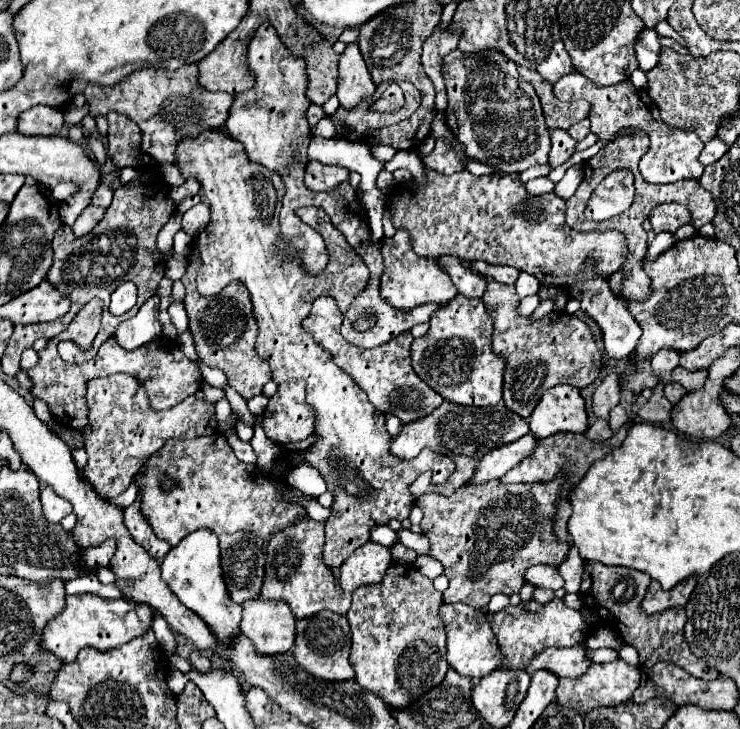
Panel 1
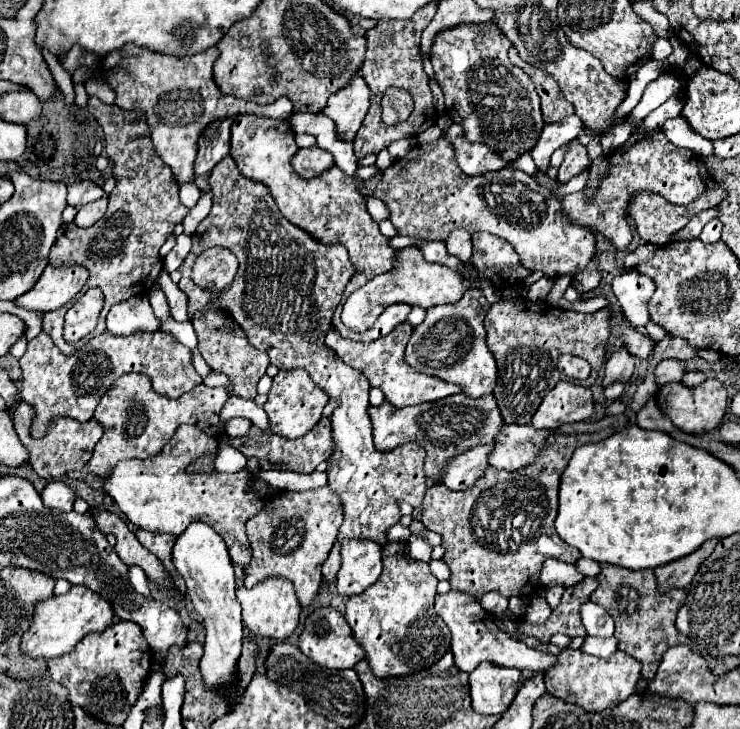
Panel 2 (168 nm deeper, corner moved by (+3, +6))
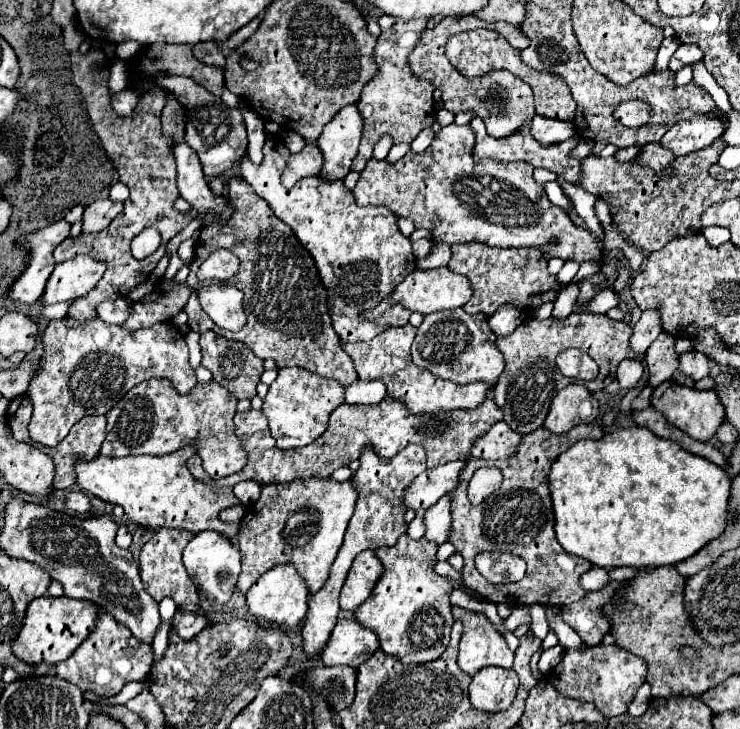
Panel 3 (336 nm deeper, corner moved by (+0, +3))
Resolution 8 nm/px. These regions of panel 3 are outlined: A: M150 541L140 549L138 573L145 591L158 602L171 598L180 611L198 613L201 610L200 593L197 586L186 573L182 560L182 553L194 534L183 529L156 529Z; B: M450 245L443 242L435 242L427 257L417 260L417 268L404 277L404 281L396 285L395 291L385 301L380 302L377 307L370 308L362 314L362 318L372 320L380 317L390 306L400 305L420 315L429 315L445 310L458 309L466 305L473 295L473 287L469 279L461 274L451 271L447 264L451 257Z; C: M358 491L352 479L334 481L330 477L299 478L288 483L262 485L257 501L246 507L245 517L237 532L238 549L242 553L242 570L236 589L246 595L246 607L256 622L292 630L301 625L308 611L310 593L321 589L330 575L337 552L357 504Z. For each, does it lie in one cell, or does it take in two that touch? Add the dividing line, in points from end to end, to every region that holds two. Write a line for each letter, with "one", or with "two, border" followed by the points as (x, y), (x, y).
A: one
B: two, border (446, 266), (442, 265), (430, 269), (417, 268)
C: two, border (310, 592), (304, 578), (291, 563), (280, 563), (269, 568), (246, 594)

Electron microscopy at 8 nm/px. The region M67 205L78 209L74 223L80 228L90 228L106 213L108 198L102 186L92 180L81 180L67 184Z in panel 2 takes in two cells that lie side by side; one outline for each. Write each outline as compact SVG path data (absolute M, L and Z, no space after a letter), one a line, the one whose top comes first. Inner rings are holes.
M81 180L81 182L67 184L67 205L75 206L76 209L104 196L105 190L92 180Z
M105 195L103 198L99 198L89 204L84 204L74 218L74 223L80 228L90 228L93 226L104 214L106 213L108 205L108 198Z

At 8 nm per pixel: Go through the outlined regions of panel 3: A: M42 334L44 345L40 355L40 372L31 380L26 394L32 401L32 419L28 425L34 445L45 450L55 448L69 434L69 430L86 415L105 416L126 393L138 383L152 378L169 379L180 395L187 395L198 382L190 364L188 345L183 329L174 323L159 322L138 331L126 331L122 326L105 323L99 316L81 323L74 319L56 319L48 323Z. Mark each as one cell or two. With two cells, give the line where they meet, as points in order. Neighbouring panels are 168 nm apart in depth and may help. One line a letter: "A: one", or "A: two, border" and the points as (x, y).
A: one

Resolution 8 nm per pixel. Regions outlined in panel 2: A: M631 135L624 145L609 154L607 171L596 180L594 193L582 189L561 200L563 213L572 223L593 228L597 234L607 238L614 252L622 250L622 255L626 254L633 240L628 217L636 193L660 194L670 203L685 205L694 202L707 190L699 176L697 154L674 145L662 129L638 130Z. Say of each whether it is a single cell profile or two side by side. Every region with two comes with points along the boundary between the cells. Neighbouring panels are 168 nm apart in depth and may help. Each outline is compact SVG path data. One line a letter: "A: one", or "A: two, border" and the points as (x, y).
A: one

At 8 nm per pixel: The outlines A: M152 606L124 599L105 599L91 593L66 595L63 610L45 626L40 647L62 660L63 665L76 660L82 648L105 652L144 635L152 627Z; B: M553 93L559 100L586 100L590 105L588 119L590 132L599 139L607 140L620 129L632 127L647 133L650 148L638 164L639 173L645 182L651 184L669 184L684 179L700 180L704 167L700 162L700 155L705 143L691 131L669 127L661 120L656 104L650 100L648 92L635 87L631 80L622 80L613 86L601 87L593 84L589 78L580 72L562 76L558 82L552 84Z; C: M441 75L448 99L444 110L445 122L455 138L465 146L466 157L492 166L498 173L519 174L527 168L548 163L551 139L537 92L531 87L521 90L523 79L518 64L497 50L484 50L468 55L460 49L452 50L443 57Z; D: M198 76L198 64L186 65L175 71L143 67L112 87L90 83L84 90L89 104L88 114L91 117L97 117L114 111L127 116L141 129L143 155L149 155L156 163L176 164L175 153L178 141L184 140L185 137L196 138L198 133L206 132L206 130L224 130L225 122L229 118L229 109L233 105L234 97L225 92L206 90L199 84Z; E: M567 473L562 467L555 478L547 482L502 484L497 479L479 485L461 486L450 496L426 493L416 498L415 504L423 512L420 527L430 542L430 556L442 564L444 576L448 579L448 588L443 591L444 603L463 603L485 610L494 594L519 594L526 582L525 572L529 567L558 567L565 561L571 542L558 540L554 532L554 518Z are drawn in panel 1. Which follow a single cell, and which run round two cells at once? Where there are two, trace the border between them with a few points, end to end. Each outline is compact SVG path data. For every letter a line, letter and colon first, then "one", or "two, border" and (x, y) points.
A: one
B: one
C: one
D: one
E: one

